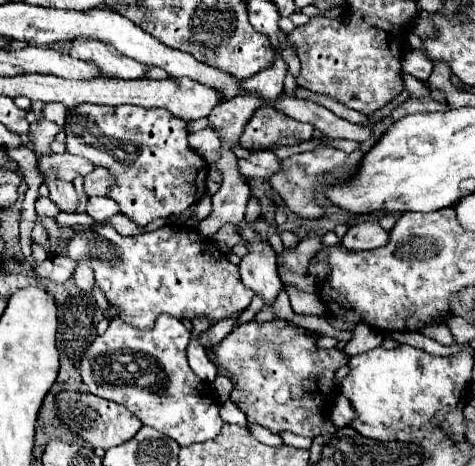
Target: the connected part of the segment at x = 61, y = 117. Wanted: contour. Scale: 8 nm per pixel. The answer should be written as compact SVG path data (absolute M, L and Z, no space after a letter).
M45 104L43 114L45 114L45 118L49 118L49 120L57 122L59 126L63 126L65 124L65 116L67 116L67 108L63 104Z

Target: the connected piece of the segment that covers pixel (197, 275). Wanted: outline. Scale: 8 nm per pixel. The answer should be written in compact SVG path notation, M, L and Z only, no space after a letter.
M37 216L31 240L43 246L51 258L65 256L77 264L89 262L97 286L117 308L117 316L137 330L153 328L159 314L187 320L205 316L213 326L243 312L253 298L253 292L241 282L239 266L191 226L161 226L127 238L111 224L77 234L69 226L57 226L55 218Z

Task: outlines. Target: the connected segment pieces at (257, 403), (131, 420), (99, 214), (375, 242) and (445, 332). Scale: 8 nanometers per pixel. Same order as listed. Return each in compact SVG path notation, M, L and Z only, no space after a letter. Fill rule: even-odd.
M283 320L275 322L247 322L243 326L237 326L233 332L229 332L217 346L209 348L209 356L215 356L215 360L225 368L227 376L233 380L235 388L231 392L231 402L237 402L239 408L247 414L247 424L261 424L275 434L281 430L289 430L299 436L315 438L319 434L337 432L333 426L329 412L335 398L335 388L331 386L331 380L339 366L347 364L347 356L337 350L325 350L315 346L317 336L307 336L303 330L299 330L293 324L287 324Z
M63 390L57 396L57 406L59 406L59 414L63 418L63 422L75 432L79 434L85 442L89 442L93 448L111 448L111 446L119 446L127 440L131 440L139 428L143 426L139 418L135 418L125 406L115 404L111 400L103 400L97 398L93 394L81 394L81 392L69 392Z
M93 196L93 198L89 198L87 214L93 216L95 220L107 220L107 218L119 214L119 208L117 208L117 202L107 196L97 196L97 198Z
M363 222L351 226L343 236L343 246L349 250L373 250L385 246L389 242L389 232L381 228L377 222Z
M437 324L437 326L433 326L433 328L425 328L423 334L429 336L429 338L433 338L433 340L437 340L437 342L443 344L443 346L451 346L451 344L455 344L453 334L451 334L451 330L449 330L445 324Z

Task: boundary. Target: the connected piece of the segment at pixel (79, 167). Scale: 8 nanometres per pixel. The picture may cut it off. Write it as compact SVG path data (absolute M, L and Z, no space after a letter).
M69 152L65 154L51 154L45 156L37 162L39 172L45 176L57 176L61 180L69 180L73 182L77 176L87 176L89 172L93 172L93 164L89 164L89 160L81 158L81 156L73 156Z

